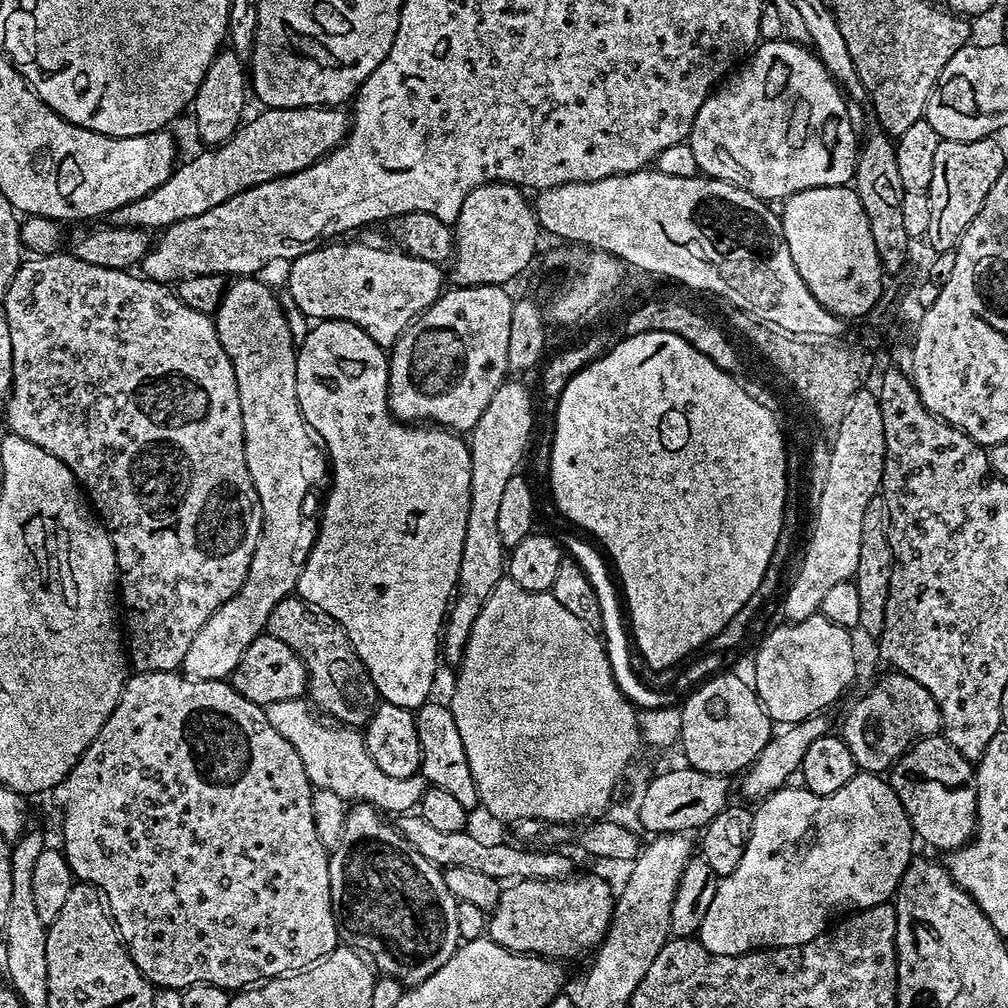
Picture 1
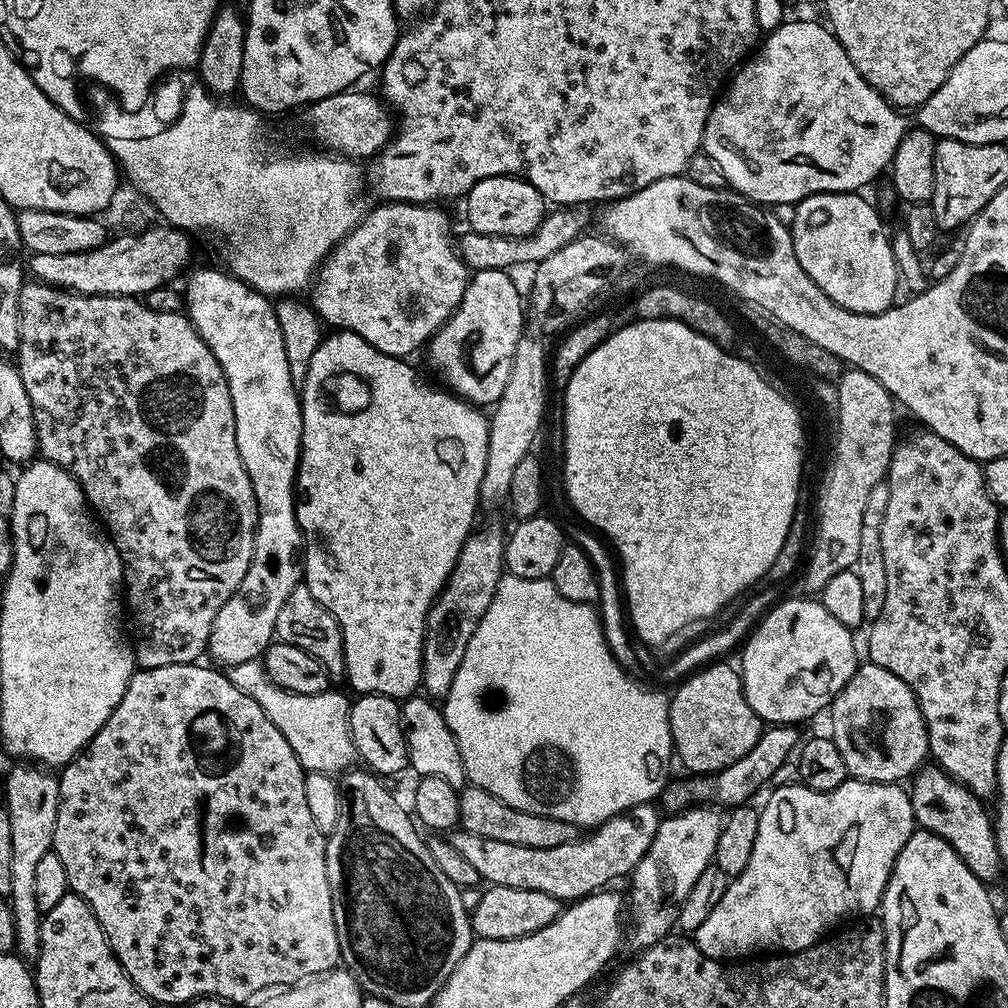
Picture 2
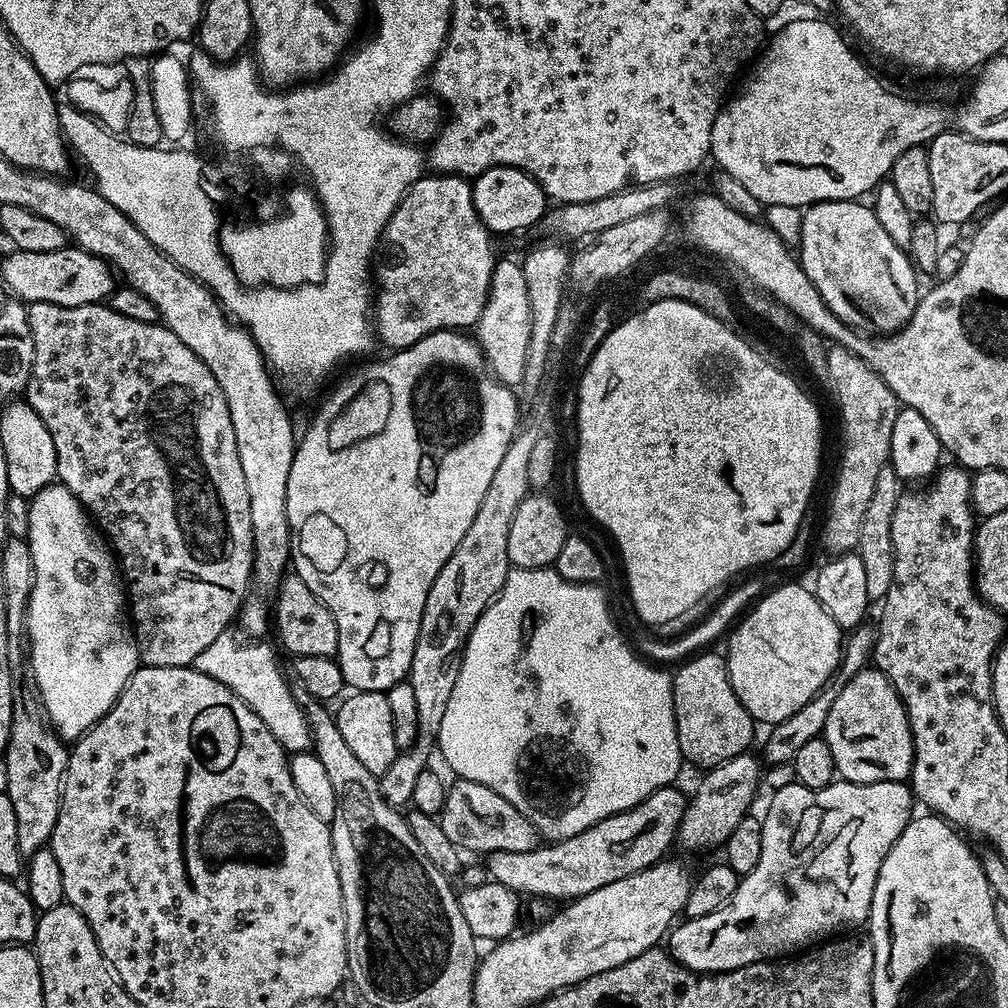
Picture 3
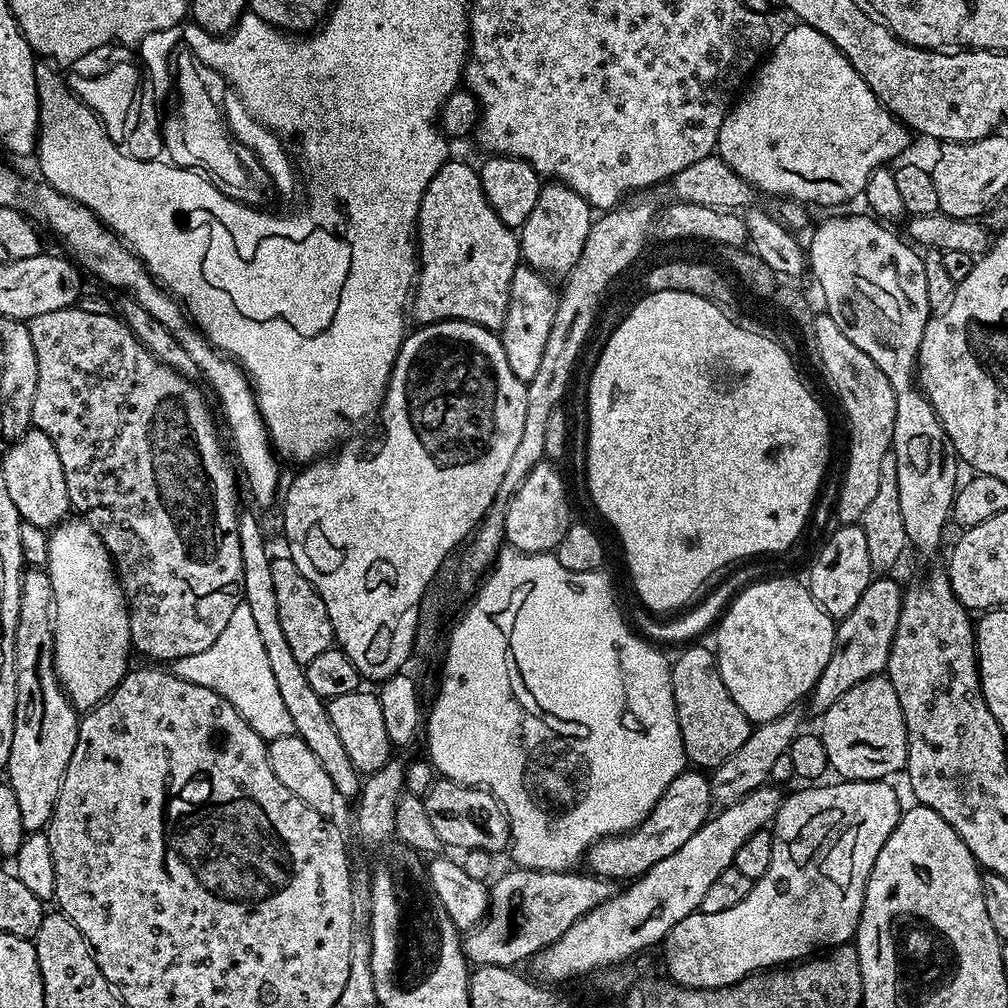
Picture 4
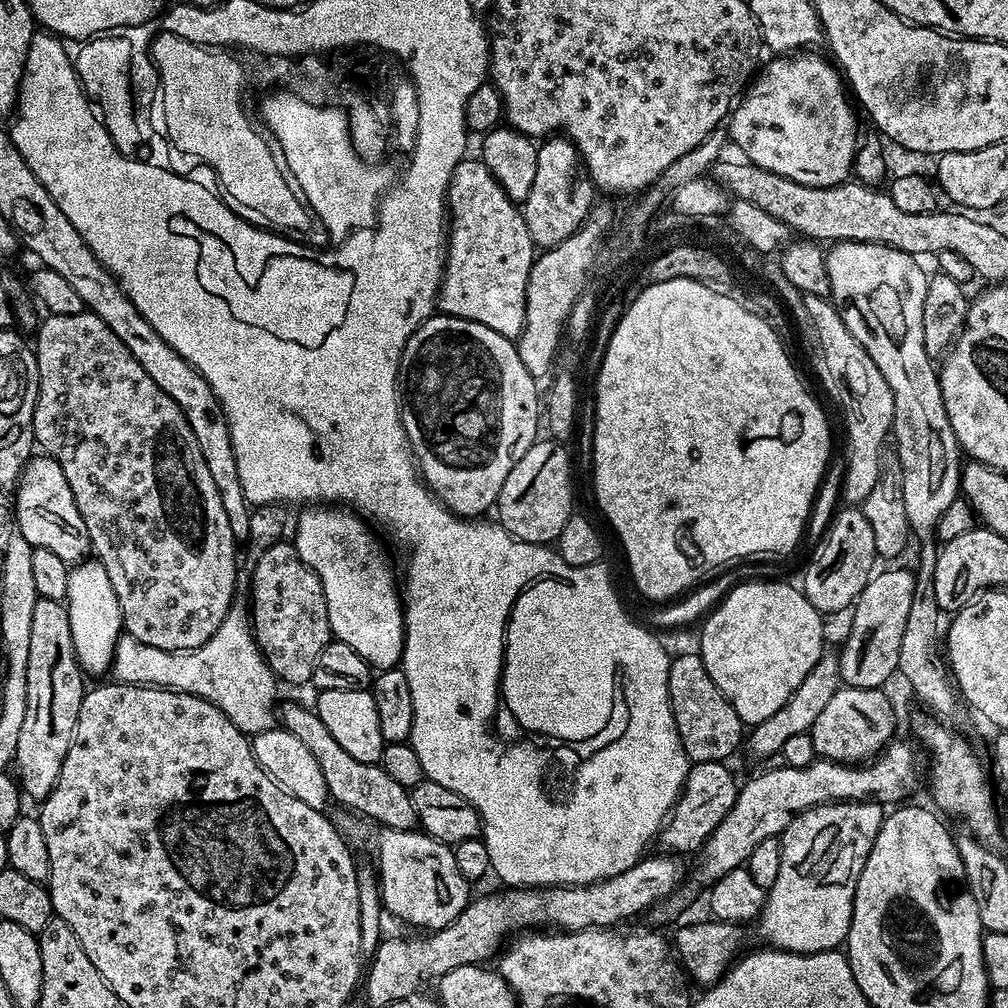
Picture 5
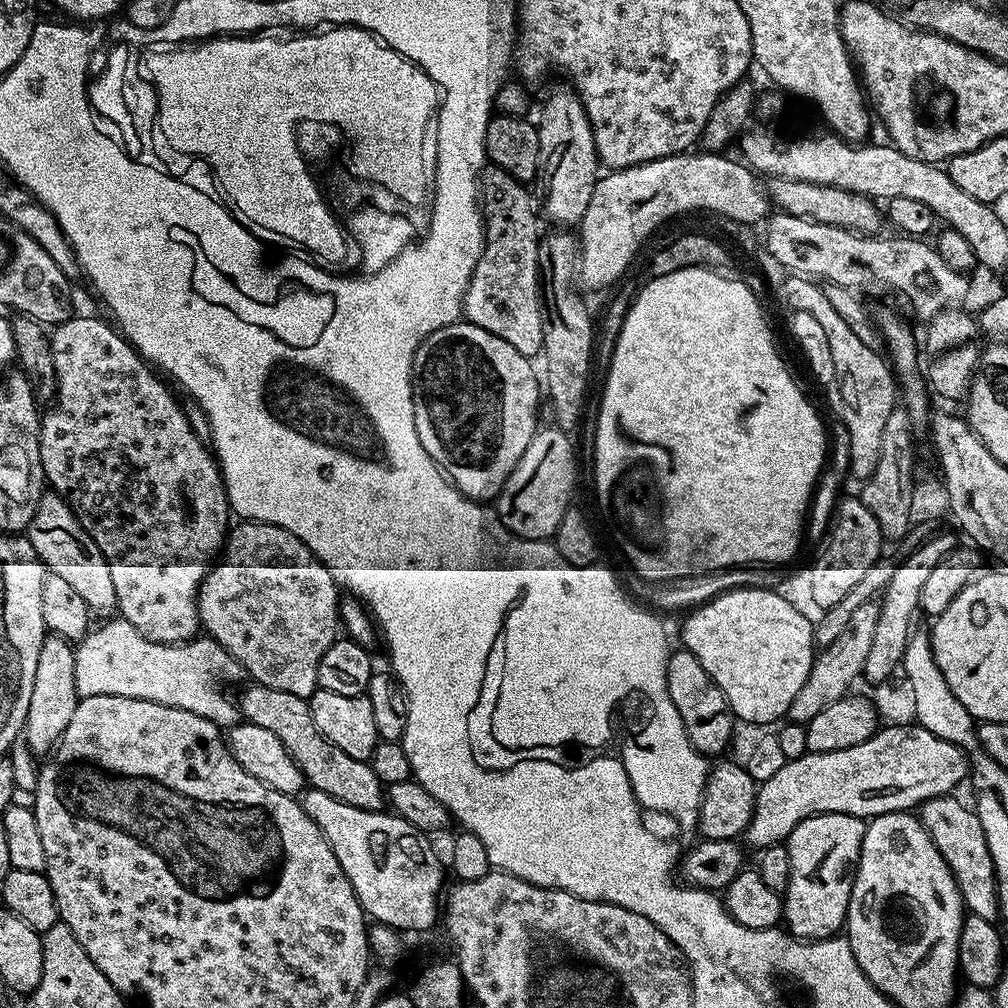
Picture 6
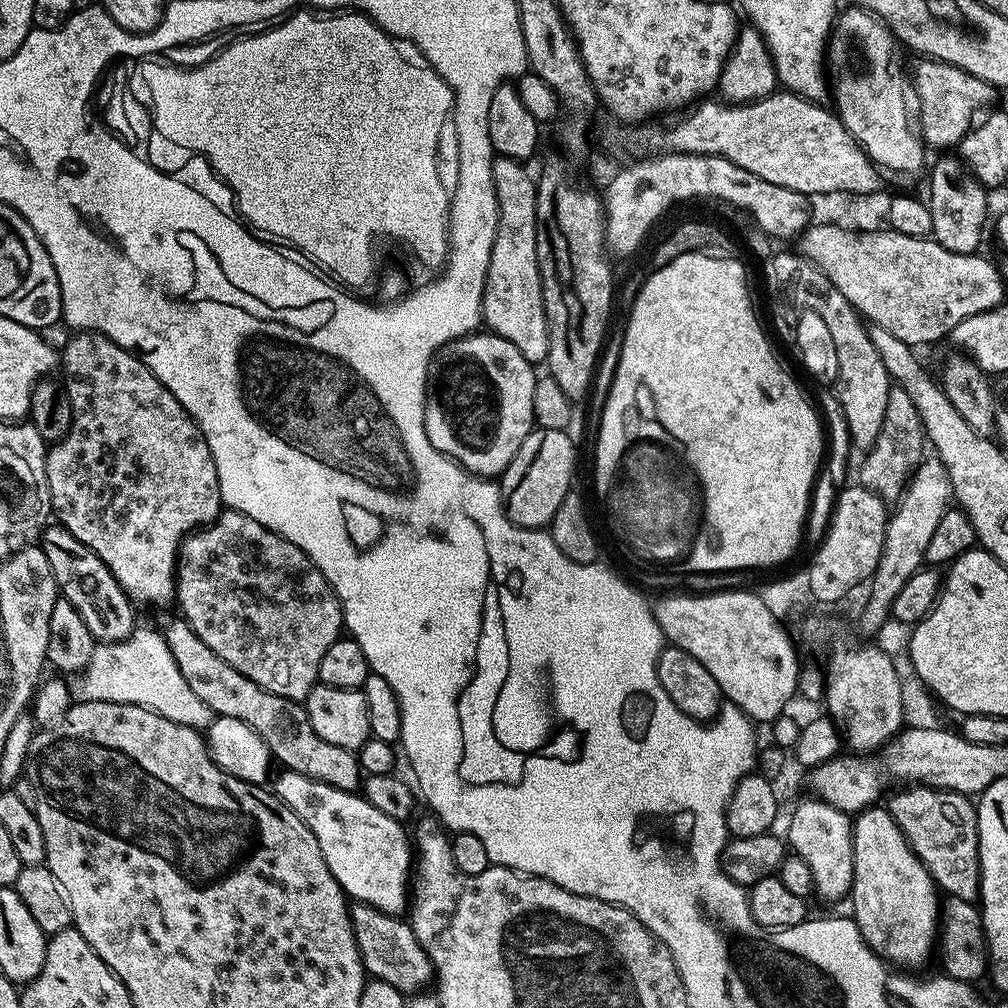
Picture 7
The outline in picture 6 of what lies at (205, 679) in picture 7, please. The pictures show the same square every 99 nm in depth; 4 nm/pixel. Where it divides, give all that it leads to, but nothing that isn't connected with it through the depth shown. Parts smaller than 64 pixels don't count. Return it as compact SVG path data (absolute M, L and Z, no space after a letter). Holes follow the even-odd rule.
M255 682L249 685L249 688L241 694L240 700L238 699L243 719L247 723L271 730L281 739L311 787L322 790L350 806L358 806L358 810L385 811L386 788L381 784L378 774L374 774L371 763L367 760L350 758L346 750L338 750L338 746L331 744L318 730L318 726L314 726L312 711L305 697L286 694L286 690L274 690Z

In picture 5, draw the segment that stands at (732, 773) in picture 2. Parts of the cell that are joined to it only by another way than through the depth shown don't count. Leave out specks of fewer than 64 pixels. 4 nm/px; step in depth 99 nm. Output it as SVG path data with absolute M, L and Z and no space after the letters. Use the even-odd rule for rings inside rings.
M888 566L885 572L877 571L862 590L851 609L852 625L848 628L848 637L838 649L840 658L840 679L849 688L879 688L898 672L898 653L902 647L902 634L906 631L906 618L910 614L910 601L914 599L915 571Z

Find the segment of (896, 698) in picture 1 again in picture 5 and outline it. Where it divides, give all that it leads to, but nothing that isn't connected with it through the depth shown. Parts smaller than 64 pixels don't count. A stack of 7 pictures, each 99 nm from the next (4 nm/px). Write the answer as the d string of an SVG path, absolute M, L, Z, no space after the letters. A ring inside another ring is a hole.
M842 686L826 702L818 722L812 727L812 741L817 757L835 760L837 764L859 766L880 755L893 743L896 732L896 712L887 691L879 688L849 688Z

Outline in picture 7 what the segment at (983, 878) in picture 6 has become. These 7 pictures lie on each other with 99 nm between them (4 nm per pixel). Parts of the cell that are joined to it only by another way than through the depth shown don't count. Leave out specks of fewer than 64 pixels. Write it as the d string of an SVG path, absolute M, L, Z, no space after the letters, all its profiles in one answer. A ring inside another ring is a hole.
M905 788L905 792L889 795L886 807L907 838L909 848L924 863L941 893L975 901L980 894L980 843L973 801L945 788Z

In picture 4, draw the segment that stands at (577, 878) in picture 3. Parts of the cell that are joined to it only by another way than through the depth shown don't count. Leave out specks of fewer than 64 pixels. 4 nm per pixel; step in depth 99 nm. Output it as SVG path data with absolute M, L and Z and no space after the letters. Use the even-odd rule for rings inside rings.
M700 770L682 771L674 778L674 782L670 782L670 786L666 786L662 798L658 798L658 802L652 807L650 814L638 827L631 828L628 832L622 832L618 836L604 836L588 849L586 853L587 871L593 876L613 882L619 882L619 880L631 882L636 877L649 872L658 862L662 862L662 858L670 858L670 854L674 854L674 850L679 850L684 843L690 842L690 838L694 838L696 831L710 819L713 808L711 779Z

